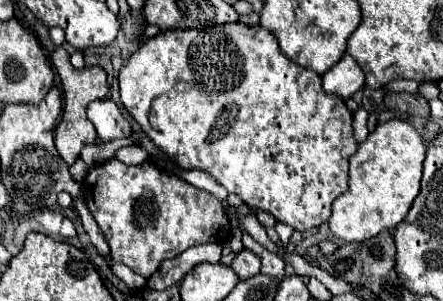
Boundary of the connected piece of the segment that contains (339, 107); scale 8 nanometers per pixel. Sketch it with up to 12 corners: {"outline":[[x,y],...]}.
{"outline":[[260,25],[160,31],[120,99],[180,169],[310,231],[358,143]]}

